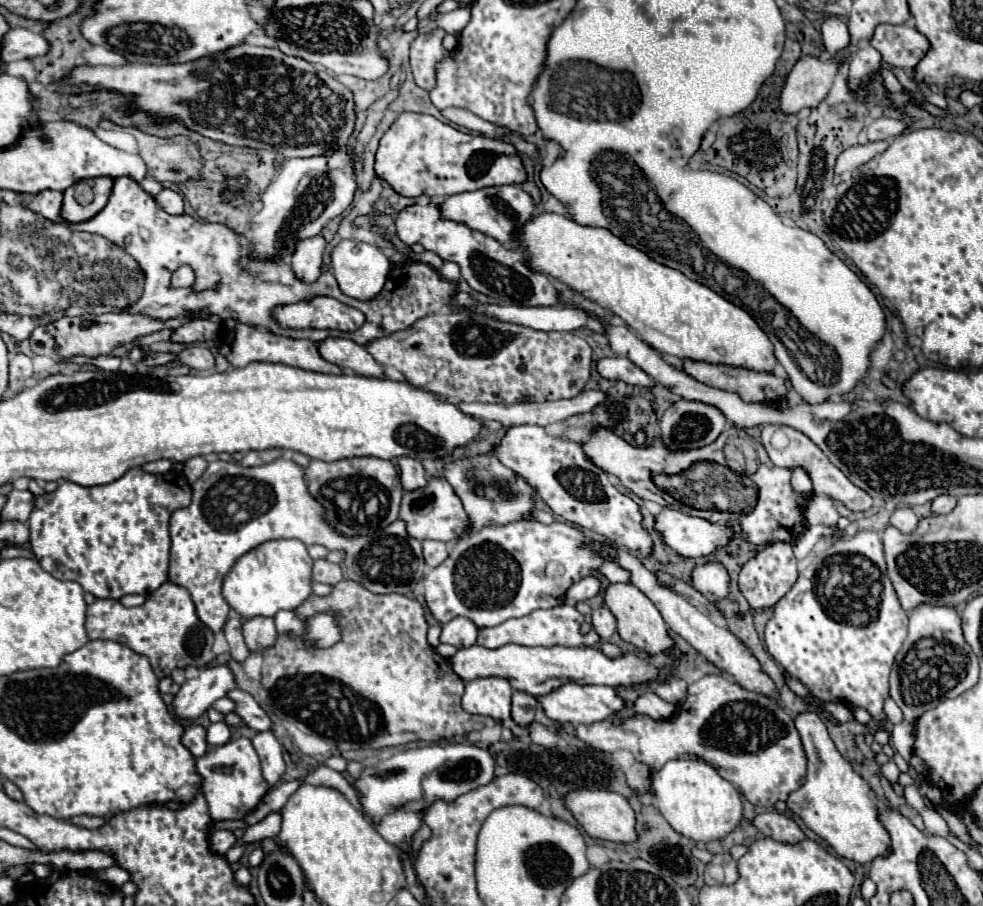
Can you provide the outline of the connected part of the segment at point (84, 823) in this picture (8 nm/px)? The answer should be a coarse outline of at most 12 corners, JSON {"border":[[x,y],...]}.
{"border":[[73,817],[71,823],[85,829],[99,829],[105,817]]}

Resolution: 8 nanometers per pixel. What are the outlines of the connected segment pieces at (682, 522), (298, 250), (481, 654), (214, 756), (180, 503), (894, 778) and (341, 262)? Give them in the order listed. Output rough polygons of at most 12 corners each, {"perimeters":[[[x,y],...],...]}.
{"perimeters":[[[675,509],[657,515],[667,547],[707,557],[733,539],[733,527]],[[315,235],[295,245],[291,267],[313,283],[323,265],[325,237]],[[599,647],[459,649],[467,683],[505,677],[535,697],[567,685],[665,681],[637,651]],[[247,737],[197,757],[213,821],[243,819],[269,785]],[[175,469],[35,499],[31,551],[97,599],[167,581]],[[893,761],[881,765],[883,775],[893,785],[895,793],[903,797],[899,785],[899,767]],[[341,241],[331,269],[345,295],[371,301],[391,263],[375,245]]]}

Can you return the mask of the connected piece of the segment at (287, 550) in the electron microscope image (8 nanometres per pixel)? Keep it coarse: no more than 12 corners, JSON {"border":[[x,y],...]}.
{"border":[[297,539],[247,551],[223,581],[243,619],[311,595],[313,559]]}

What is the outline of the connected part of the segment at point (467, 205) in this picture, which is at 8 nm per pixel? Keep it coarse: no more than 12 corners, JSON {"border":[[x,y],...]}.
{"border":[[515,185],[437,201],[441,219],[513,243],[533,215]]}

